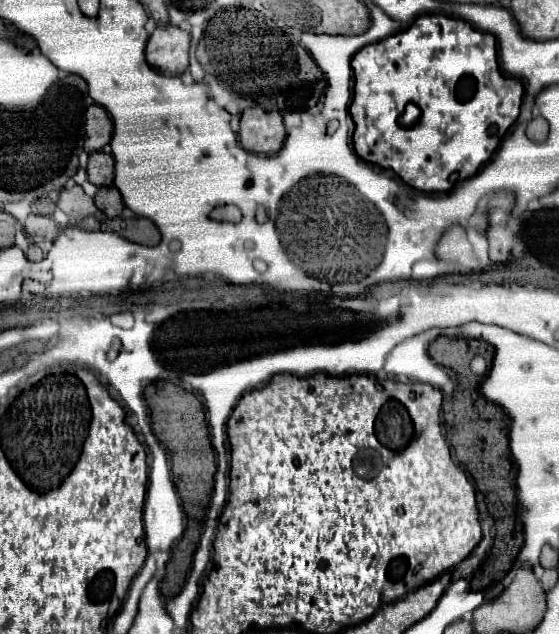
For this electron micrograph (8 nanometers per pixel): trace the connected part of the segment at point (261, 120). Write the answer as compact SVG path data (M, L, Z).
M259 106L247 108L241 116L239 140L241 146L253 154L277 154L285 142L285 128L279 112L267 112Z

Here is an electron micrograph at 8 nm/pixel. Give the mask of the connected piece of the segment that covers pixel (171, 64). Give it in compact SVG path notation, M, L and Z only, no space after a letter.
M177 26L155 28L147 42L147 64L161 72L183 74L189 68L189 42L189 32Z

